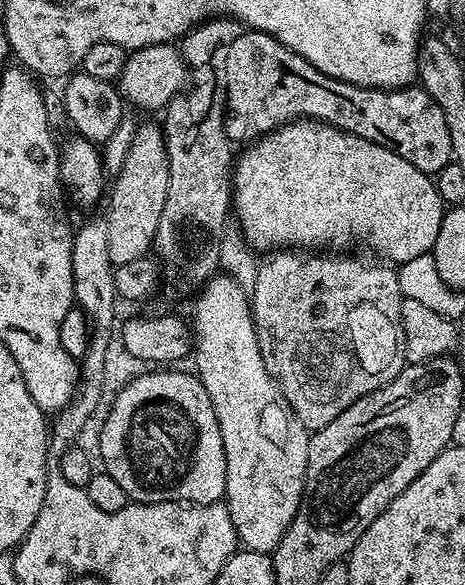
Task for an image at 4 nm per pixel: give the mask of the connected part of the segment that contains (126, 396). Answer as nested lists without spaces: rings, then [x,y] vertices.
[[[151,371],[155,373],[143,373],[140,377],[135,377],[119,394],[115,397],[115,402],[111,405],[111,410],[107,413],[107,418],[103,421],[103,426],[99,429],[99,457],[103,460],[102,468],[125,491],[125,495],[132,502],[144,505],[145,503],[161,503],[162,501],[182,501],[189,505],[213,505],[222,502],[225,497],[225,447],[221,443],[221,427],[217,423],[217,415],[213,411],[211,396],[205,391],[205,387],[200,383],[198,376],[187,373],[167,373],[171,371]]]

